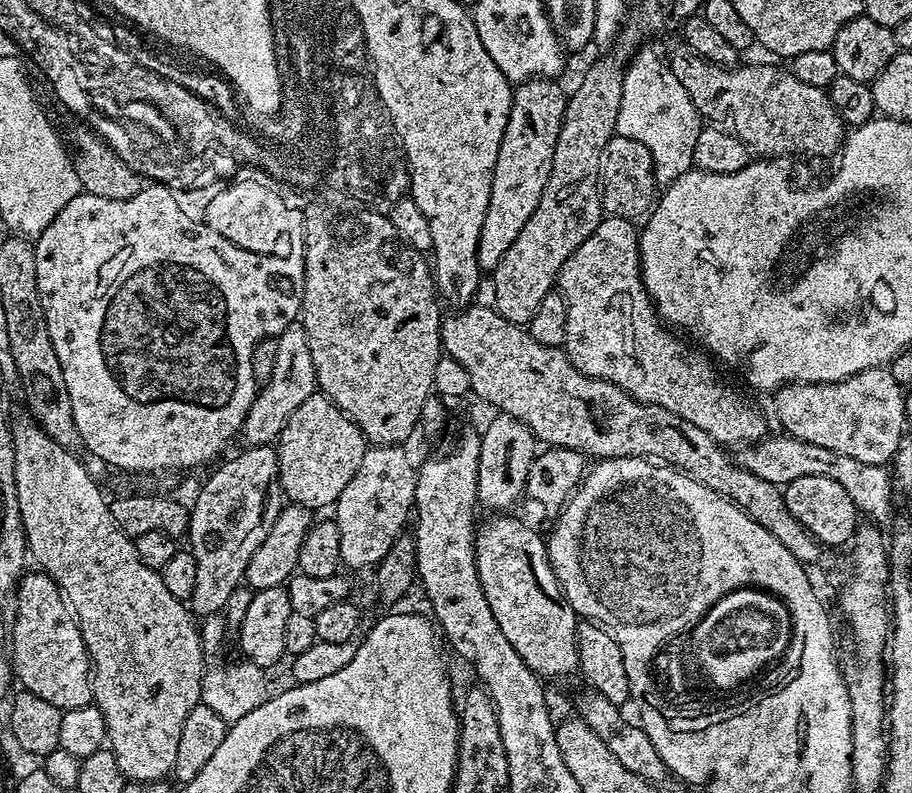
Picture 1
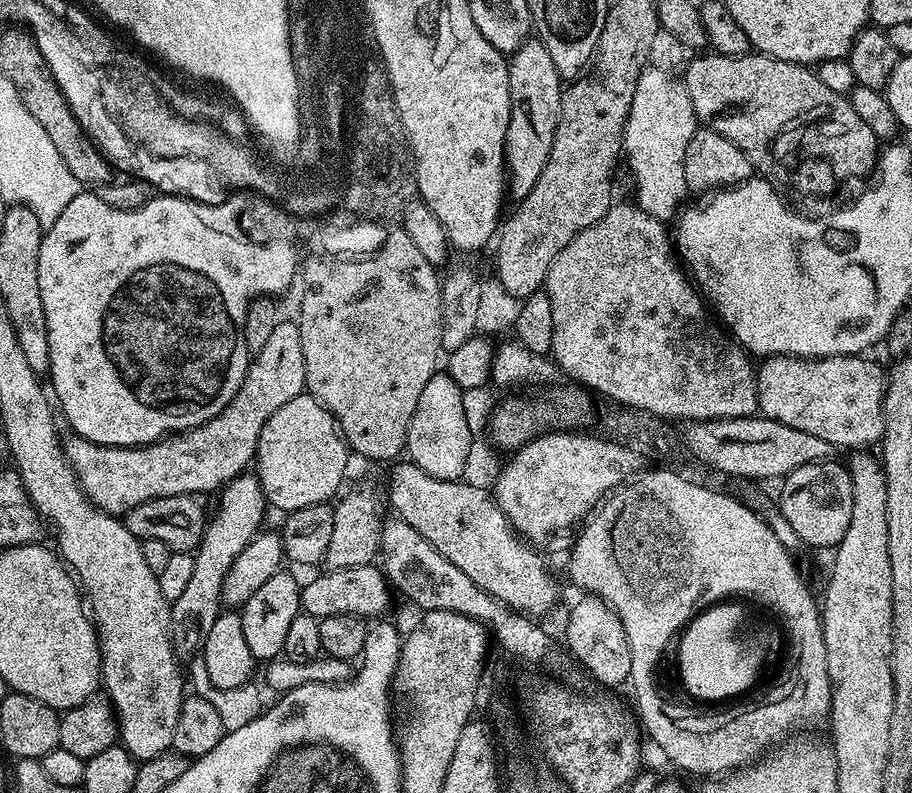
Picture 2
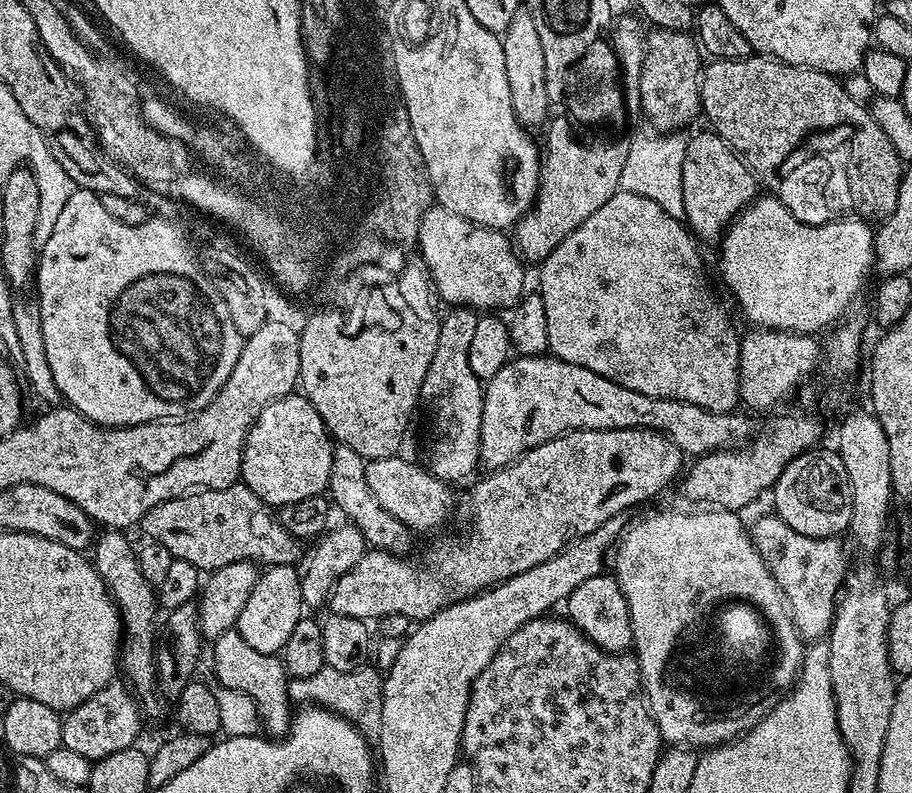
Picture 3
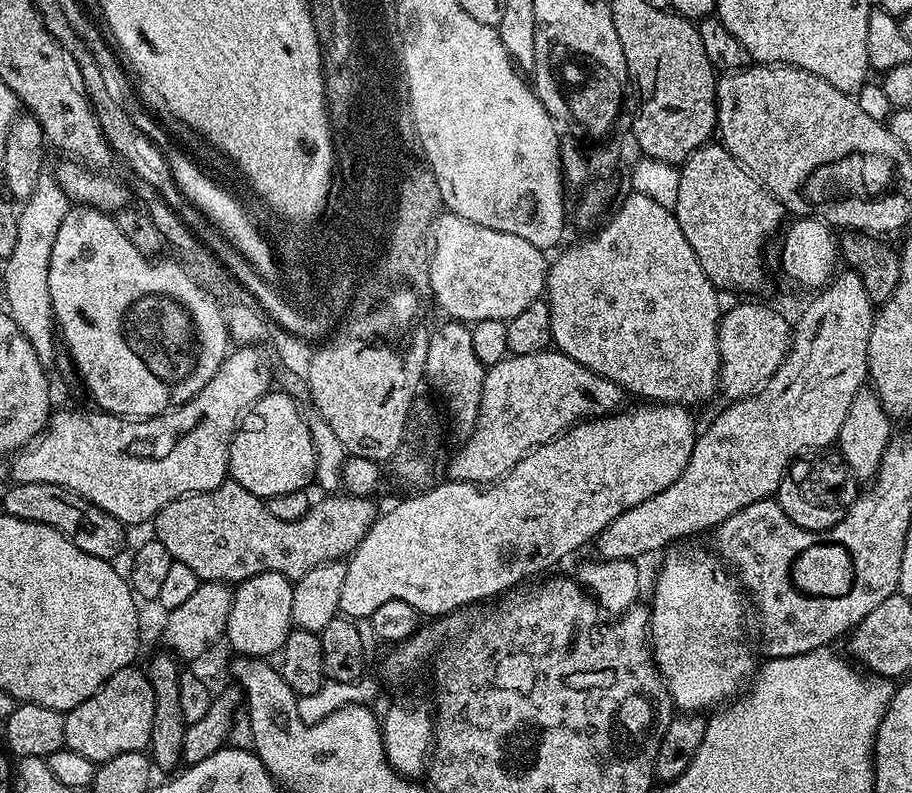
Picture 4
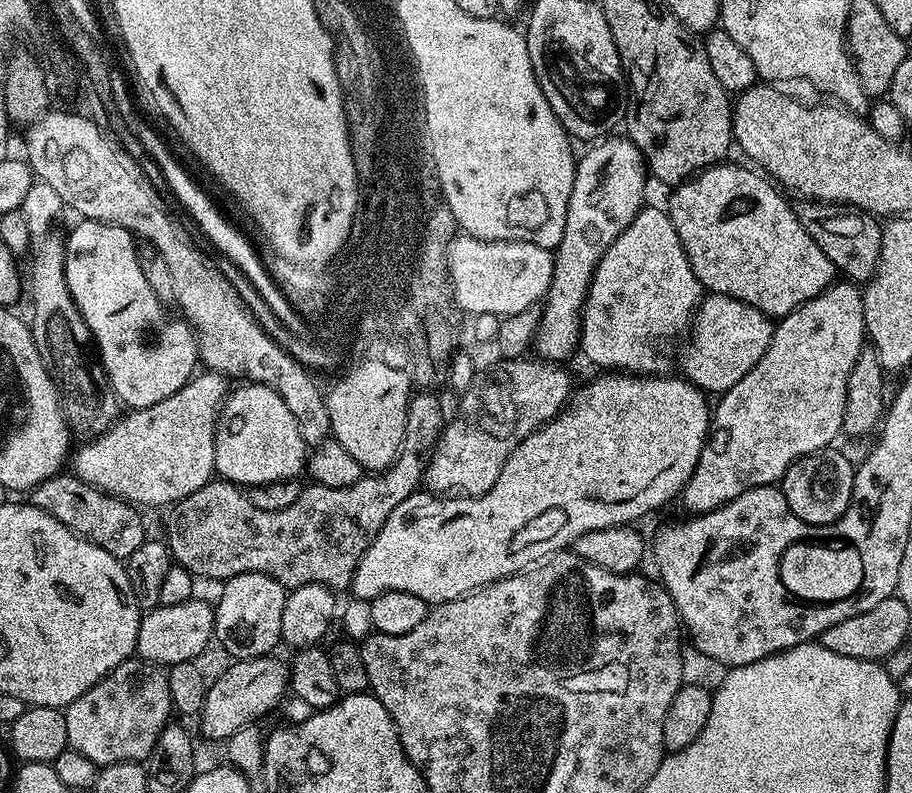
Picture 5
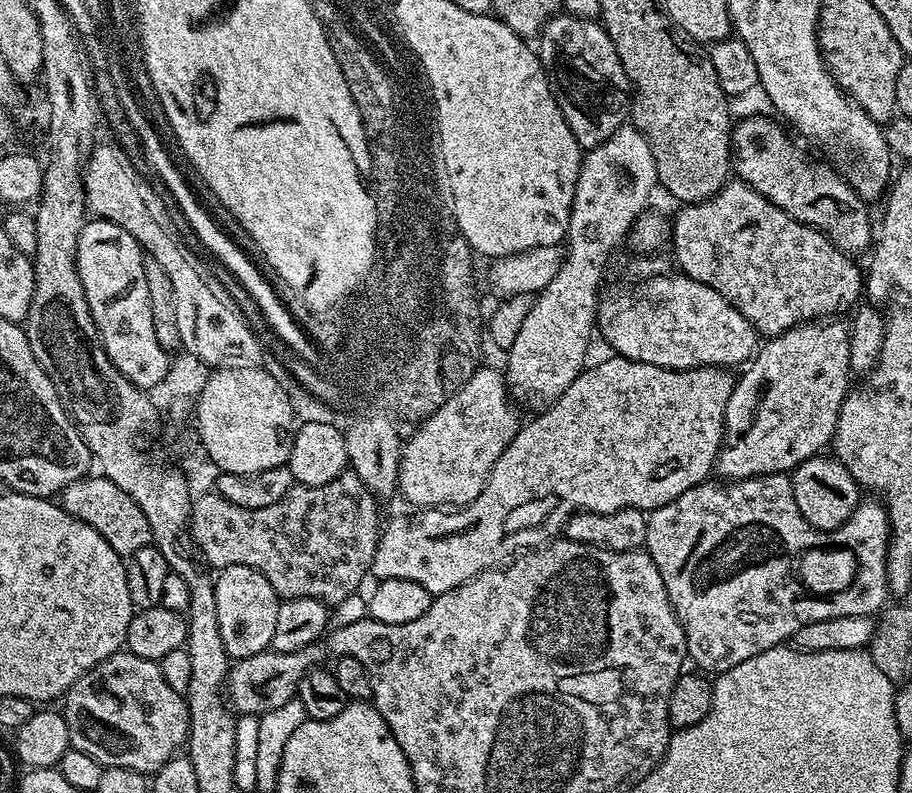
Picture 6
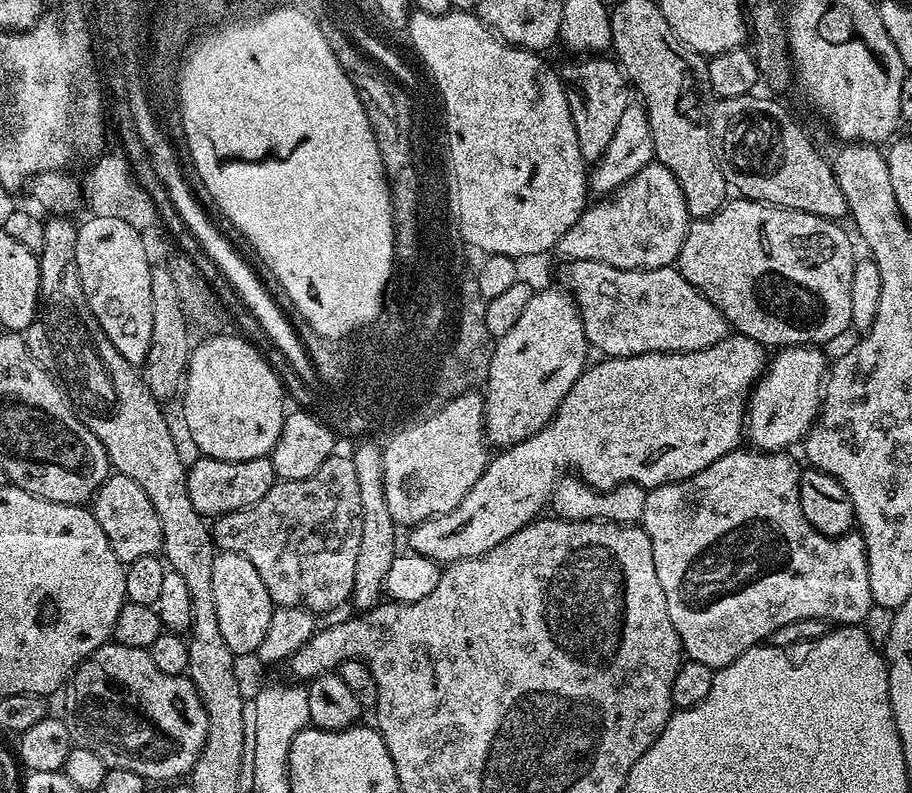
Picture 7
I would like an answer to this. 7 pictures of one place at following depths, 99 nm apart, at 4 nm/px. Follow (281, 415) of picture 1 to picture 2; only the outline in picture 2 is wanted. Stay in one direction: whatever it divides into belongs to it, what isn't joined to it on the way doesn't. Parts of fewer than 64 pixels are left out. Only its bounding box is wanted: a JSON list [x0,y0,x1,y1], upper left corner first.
[63,321,306,518]

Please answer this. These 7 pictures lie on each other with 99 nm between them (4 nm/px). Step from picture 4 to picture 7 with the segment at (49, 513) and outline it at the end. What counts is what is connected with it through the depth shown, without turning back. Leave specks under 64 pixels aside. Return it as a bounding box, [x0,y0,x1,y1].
[90,471,163,566]

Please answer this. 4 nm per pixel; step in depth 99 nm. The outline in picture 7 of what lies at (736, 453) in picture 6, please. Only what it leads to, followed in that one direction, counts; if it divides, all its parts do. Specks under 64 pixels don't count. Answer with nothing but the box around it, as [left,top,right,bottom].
[746,346,826,452]

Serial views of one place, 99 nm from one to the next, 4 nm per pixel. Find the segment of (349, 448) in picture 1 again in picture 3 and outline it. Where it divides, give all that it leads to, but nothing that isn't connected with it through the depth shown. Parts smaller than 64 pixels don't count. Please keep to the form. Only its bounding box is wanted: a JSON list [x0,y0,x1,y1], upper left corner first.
[240,394,334,509]

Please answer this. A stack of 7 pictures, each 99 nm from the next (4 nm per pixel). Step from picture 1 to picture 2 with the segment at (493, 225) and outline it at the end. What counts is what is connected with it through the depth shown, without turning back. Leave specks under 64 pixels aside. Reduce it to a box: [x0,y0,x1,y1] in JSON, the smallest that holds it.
[504,38,560,202]

